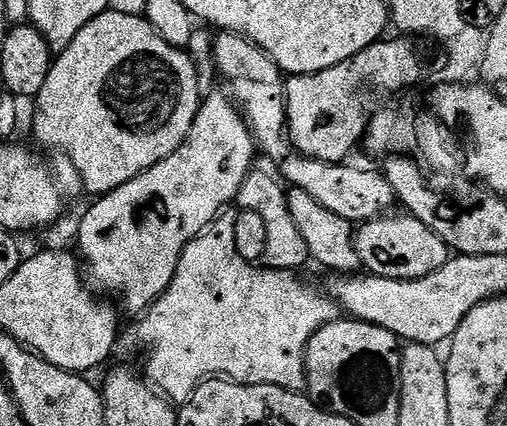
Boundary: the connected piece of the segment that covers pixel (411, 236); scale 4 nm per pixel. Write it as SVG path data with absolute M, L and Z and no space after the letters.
M384 214L377 220L368 220L358 225L355 232L355 249L359 255L359 263L372 276L393 278L394 280L416 280L433 274L449 259L449 249L446 242L425 222L410 214L395 216Z

